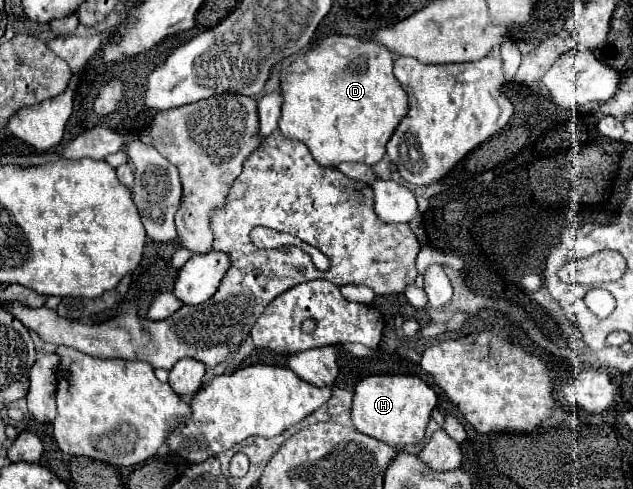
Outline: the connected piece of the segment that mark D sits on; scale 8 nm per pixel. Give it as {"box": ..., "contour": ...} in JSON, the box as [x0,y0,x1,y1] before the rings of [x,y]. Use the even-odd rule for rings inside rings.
{"box":[279,34,407,168],"contour":[[[329,34],[317,46],[307,50],[289,66],[279,72],[279,88],[283,96],[279,130],[291,140],[303,142],[315,162],[321,166],[335,168],[341,162],[363,162],[373,166],[385,154],[385,144],[391,138],[393,130],[407,112],[407,94],[401,90],[399,82],[393,76],[393,54],[371,40],[359,40],[355,36]],[[353,146],[351,152],[341,150]]]}

